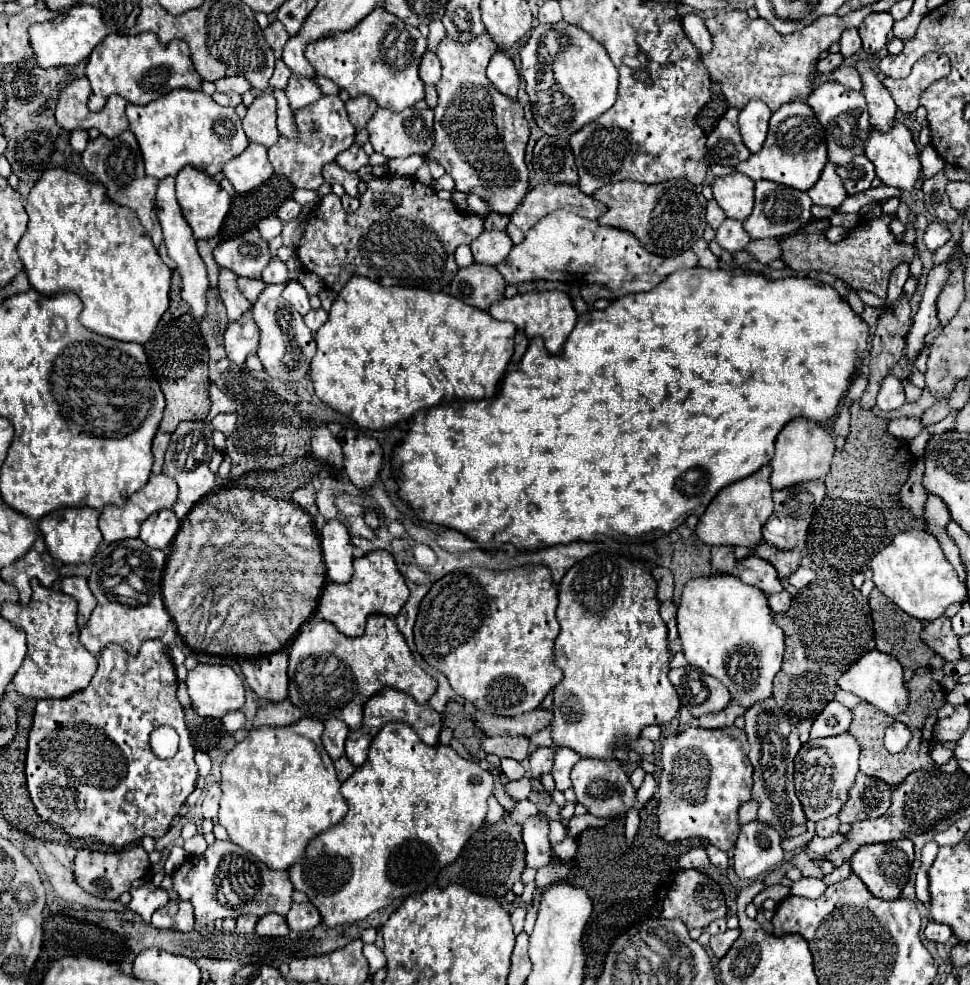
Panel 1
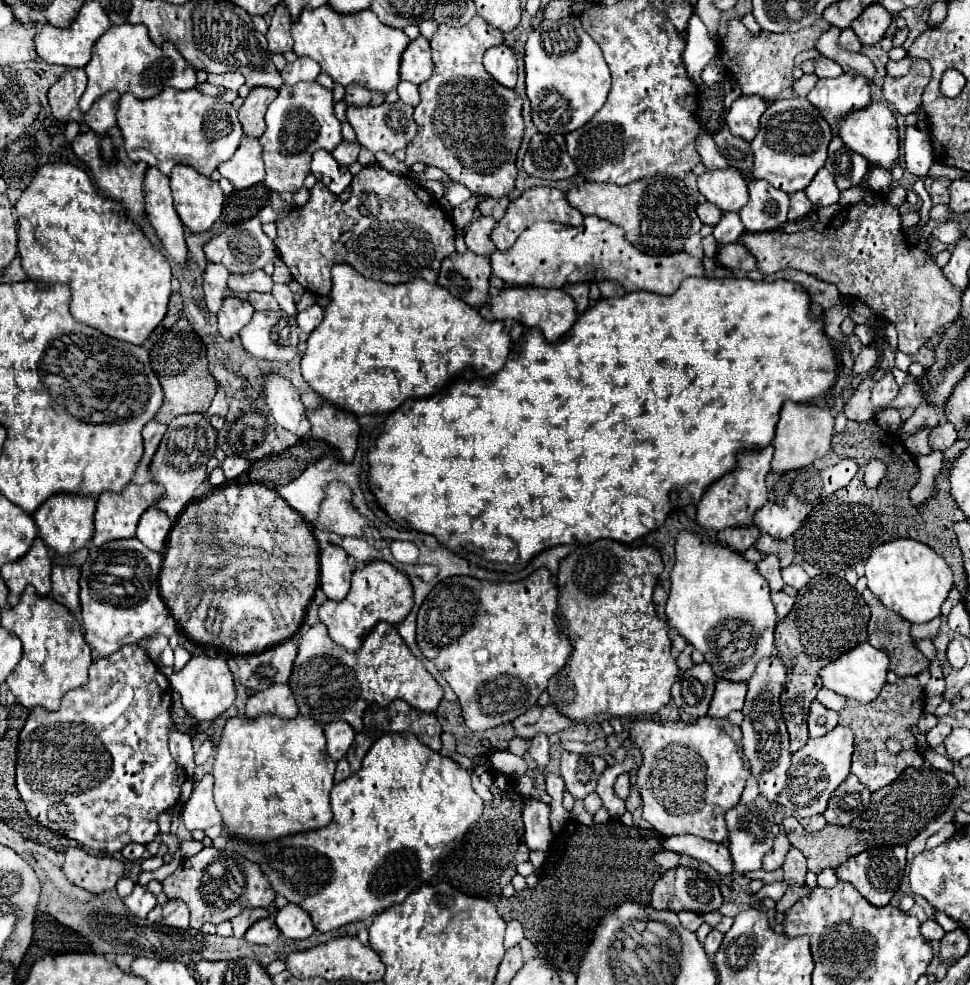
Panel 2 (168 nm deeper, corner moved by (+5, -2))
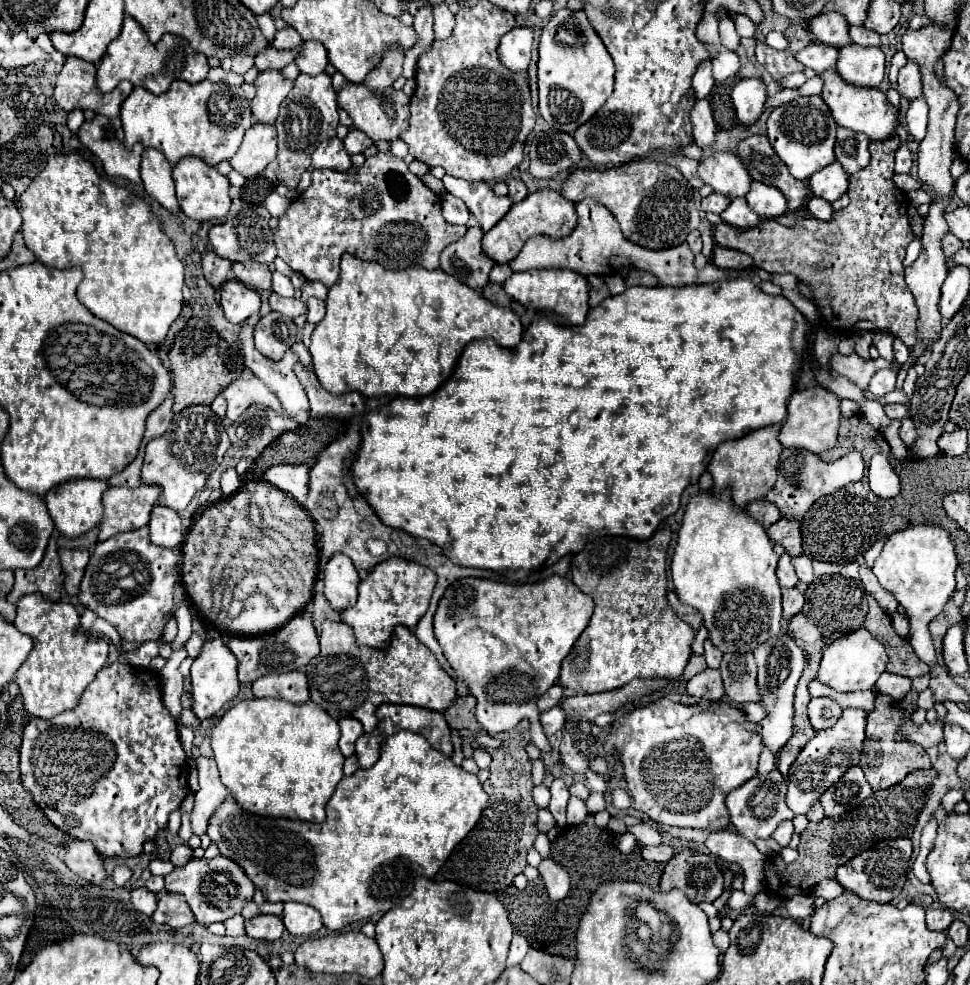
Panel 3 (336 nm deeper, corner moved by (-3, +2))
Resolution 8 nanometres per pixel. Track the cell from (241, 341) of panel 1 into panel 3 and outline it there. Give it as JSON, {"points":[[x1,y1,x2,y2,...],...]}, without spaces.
{"points":[[228,280,220,286,220,304,232,324,242,324,242,320,258,314,260,296,252,288,246,288,242,282]]}

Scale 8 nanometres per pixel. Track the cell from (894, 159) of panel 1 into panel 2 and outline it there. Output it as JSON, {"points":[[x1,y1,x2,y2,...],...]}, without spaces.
{"points":[[870,104,866,108,846,116,840,126,840,138,850,150,864,156,872,166,878,166,878,168,884,168,890,172,894,168,894,164,898,164,900,138,898,138,896,118,886,104]]}

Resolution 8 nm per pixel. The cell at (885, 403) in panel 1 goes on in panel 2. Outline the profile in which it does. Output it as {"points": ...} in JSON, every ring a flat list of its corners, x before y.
{"points":[[888,372,882,380,876,382,874,390,872,390,872,404,876,410,884,410,892,404,892,400,898,396,898,384,894,380,894,376]]}

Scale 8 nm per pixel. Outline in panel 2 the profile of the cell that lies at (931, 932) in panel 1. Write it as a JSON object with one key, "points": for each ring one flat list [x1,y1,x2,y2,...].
{"points":[[926,920,922,924,922,936,926,940,940,940,944,936,944,930,942,930,942,926,936,920]]}

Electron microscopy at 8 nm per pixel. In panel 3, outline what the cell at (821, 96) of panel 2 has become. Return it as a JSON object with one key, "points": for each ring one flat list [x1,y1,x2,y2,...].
{"points":[[848,44,838,50,838,74,854,84,874,88,884,78,884,52,872,46]]}

